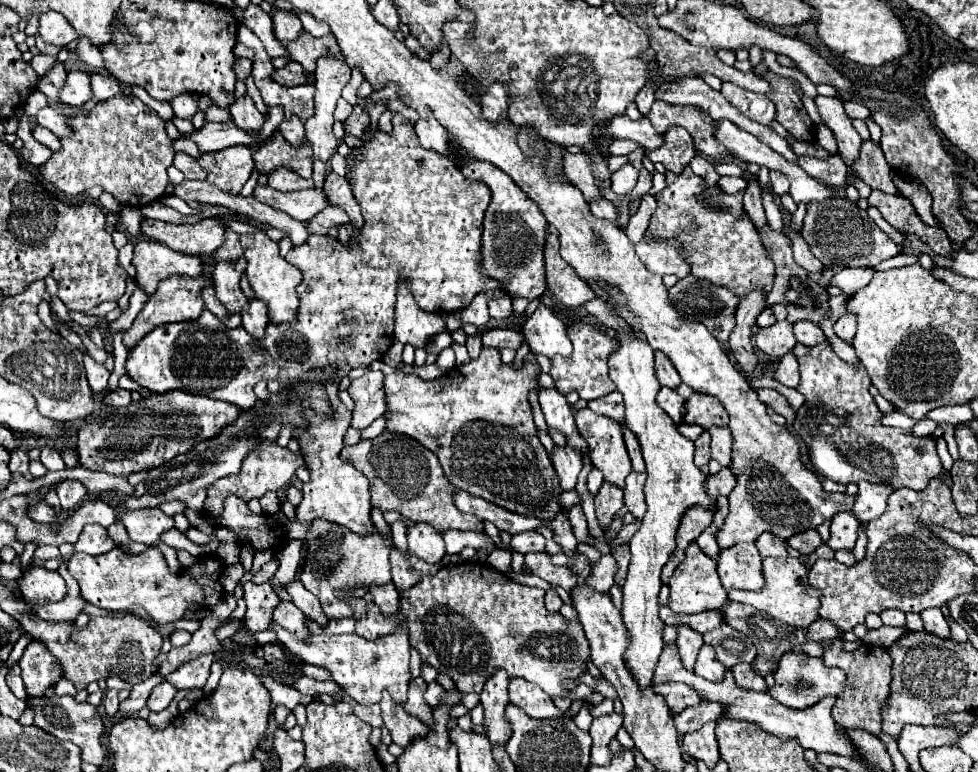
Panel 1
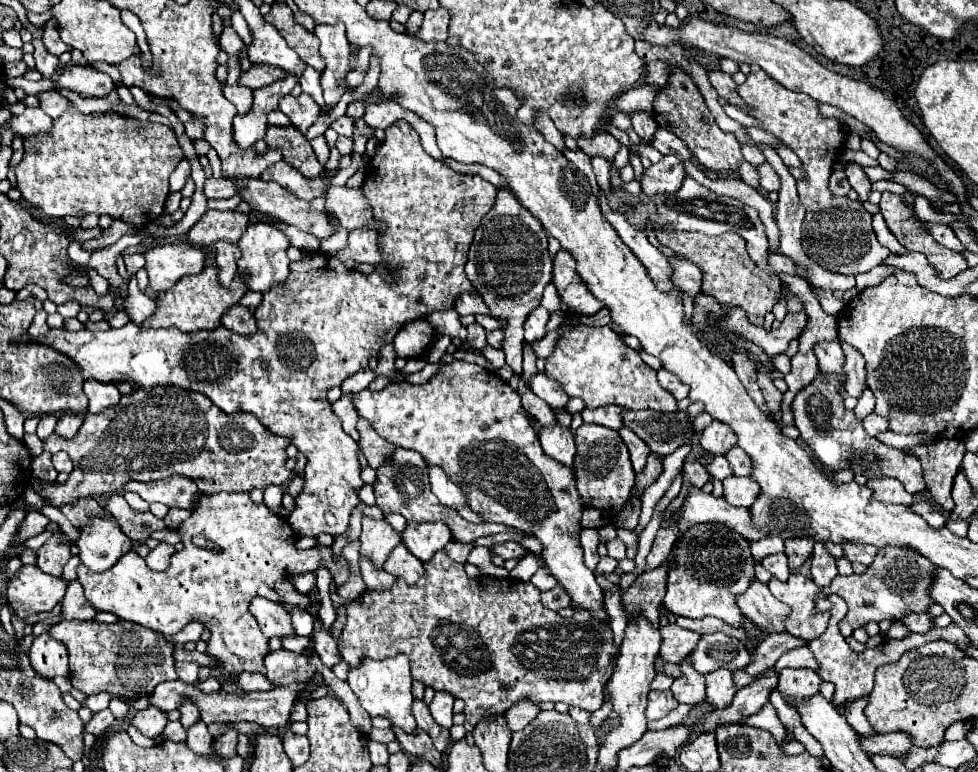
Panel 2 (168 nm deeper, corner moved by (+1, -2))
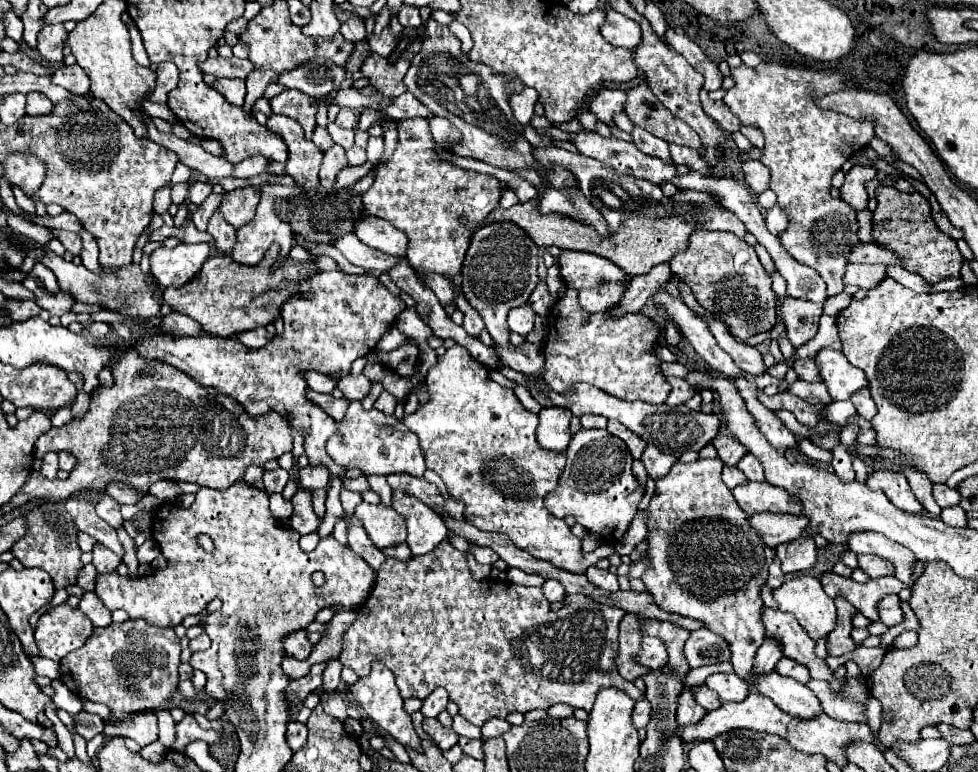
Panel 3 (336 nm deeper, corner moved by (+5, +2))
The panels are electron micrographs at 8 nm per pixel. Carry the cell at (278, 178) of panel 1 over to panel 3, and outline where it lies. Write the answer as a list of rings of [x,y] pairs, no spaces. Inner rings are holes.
[[[247,158],[241,164],[235,164],[235,178],[253,178],[259,174],[265,174],[265,170],[269,168],[269,158]]]

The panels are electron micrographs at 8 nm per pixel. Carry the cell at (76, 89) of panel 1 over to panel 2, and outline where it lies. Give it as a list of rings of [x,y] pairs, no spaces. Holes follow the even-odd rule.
[[[47,90],[47,92],[39,92],[37,94],[39,102],[41,102],[41,110],[45,110],[45,114],[49,114],[53,120],[59,118],[65,110],[75,108],[67,98],[63,98],[59,92],[55,90]]]

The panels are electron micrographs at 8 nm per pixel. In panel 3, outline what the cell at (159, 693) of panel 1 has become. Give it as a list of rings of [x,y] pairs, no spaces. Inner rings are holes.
[[[149,710],[131,714],[125,720],[109,722],[105,726],[105,734],[131,738],[137,744],[147,746],[147,744],[157,740],[157,716],[155,716],[155,712],[149,712]]]

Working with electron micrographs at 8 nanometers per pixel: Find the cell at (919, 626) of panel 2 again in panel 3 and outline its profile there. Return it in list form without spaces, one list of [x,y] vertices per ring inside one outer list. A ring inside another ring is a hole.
[[[887,594],[879,602],[879,618],[887,626],[897,626],[905,620],[905,614],[901,610],[901,600],[897,598],[897,594]]]

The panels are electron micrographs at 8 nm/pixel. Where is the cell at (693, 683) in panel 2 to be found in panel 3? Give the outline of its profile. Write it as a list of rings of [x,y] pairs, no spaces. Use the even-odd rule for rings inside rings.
[[[683,688],[681,694],[677,696],[677,722],[679,724],[693,724],[699,722],[703,718],[707,710],[701,710],[701,706],[697,704],[693,690],[691,688]]]

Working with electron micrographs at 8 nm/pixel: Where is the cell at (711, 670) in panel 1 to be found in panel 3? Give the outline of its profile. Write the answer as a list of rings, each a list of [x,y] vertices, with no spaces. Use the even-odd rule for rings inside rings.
[[[711,674],[705,680],[705,686],[717,692],[721,704],[741,702],[747,696],[747,684],[737,674]]]

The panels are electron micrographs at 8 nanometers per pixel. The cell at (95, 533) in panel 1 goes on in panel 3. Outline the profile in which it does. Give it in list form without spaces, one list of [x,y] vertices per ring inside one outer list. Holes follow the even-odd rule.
[[[97,542],[95,546],[93,546],[93,566],[95,566],[95,570],[99,570],[99,572],[113,572],[113,570],[117,570],[117,566],[121,564],[121,558],[113,552],[113,550],[107,550],[101,542]]]

